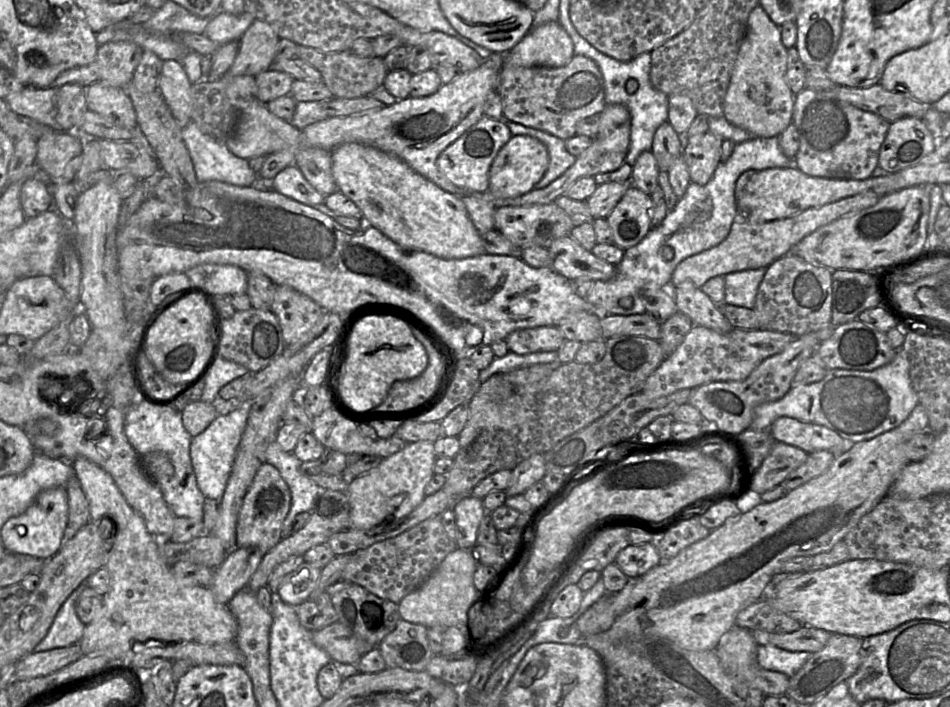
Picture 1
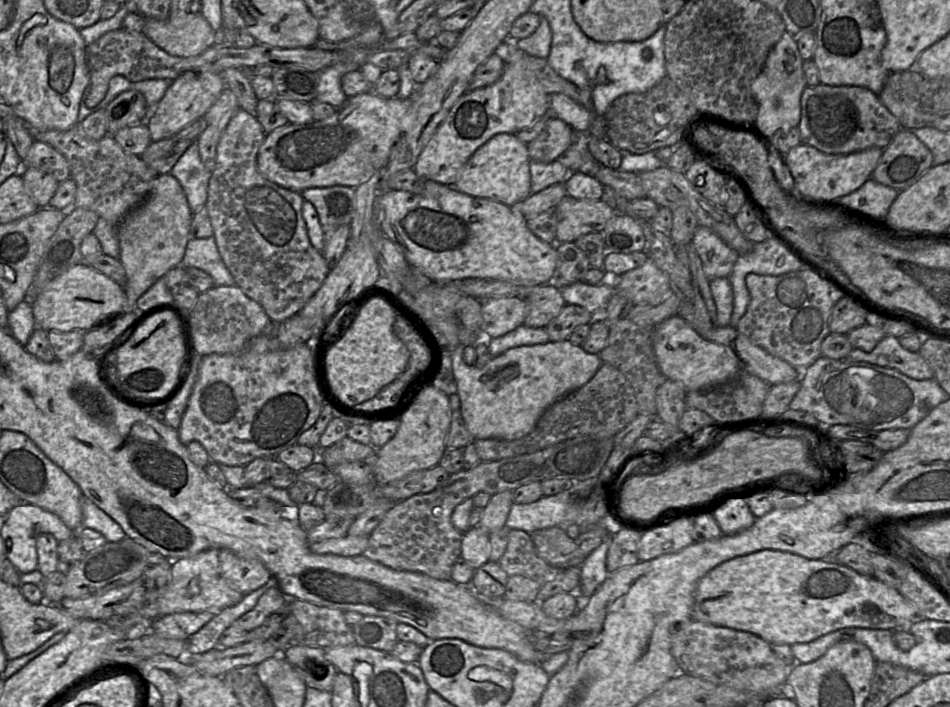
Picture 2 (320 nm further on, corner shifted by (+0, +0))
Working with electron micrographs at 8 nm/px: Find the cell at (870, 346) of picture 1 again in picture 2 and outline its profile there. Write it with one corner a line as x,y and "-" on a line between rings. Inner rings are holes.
885,335
871,352
854,348
845,359
889,367
915,380
934,377
933,370
920,353
903,348
892,335

